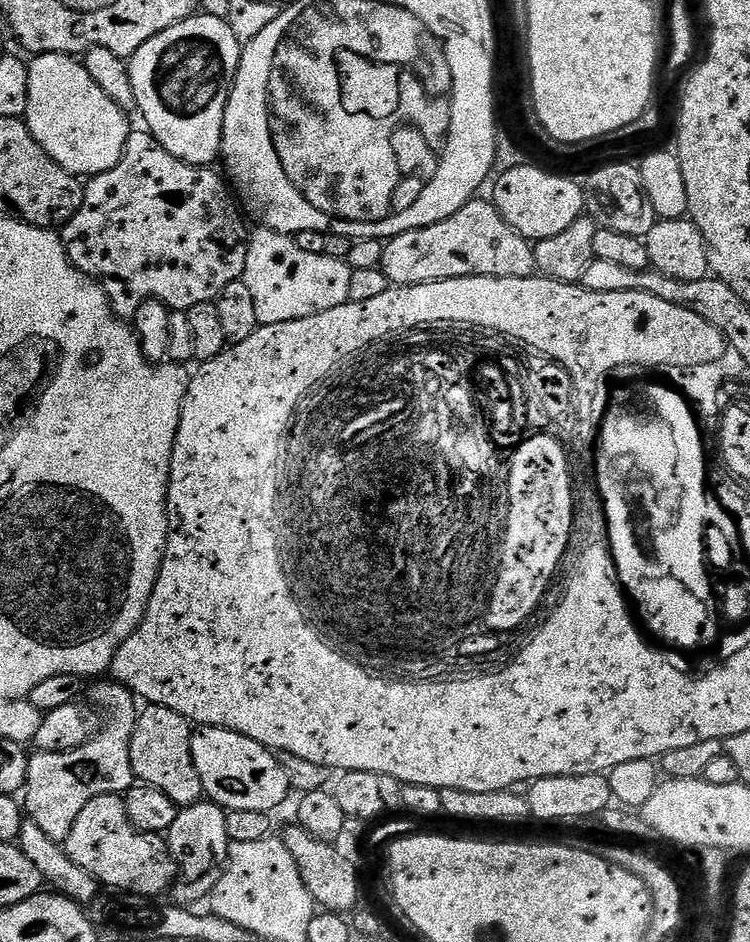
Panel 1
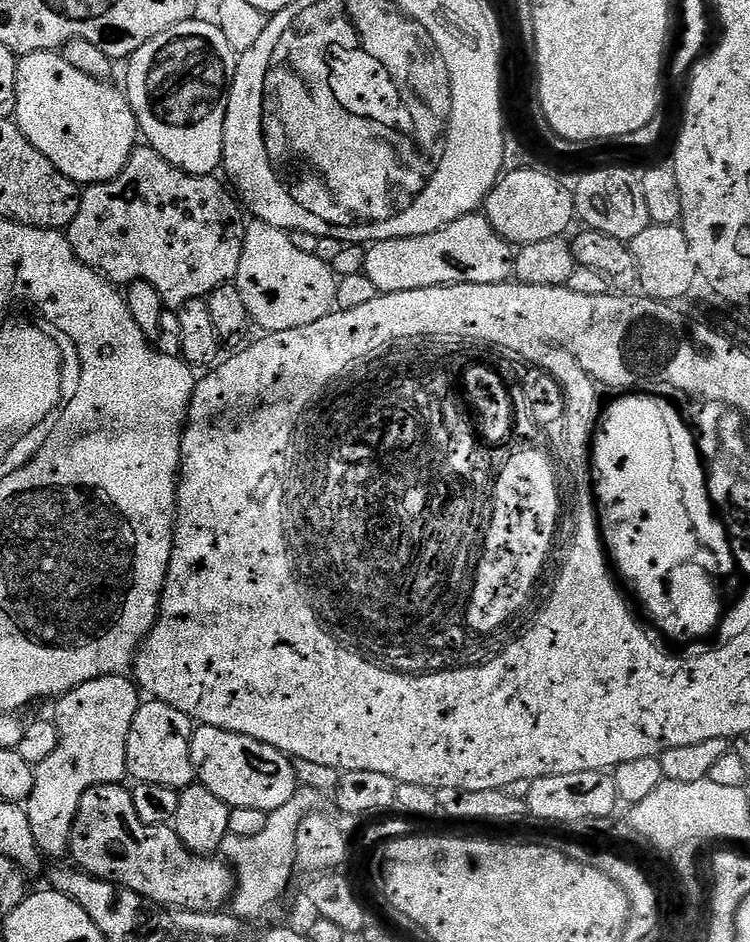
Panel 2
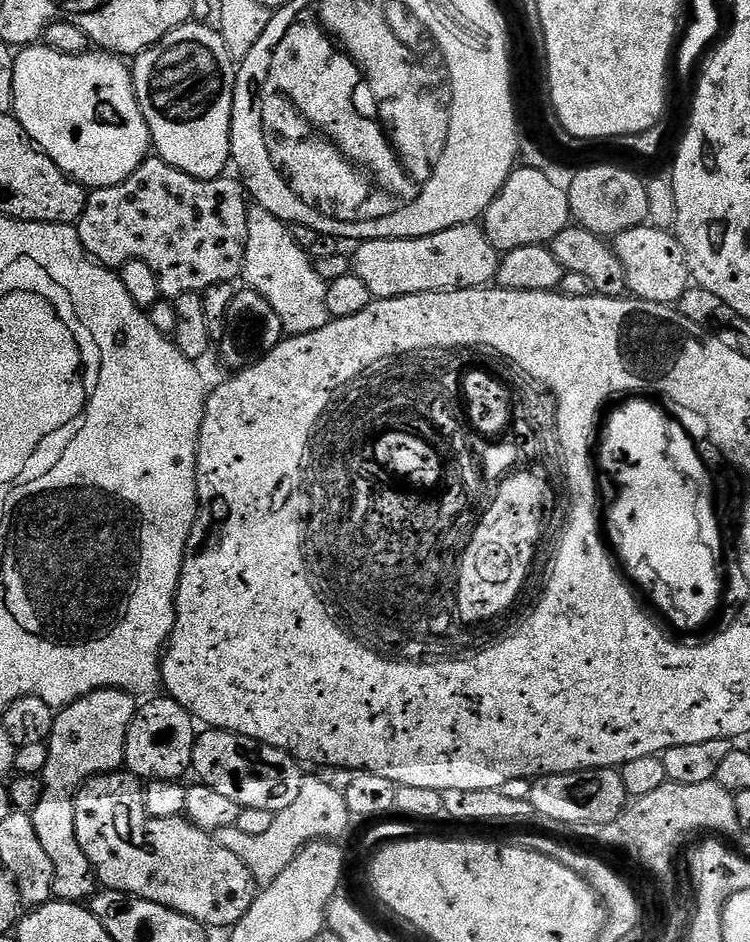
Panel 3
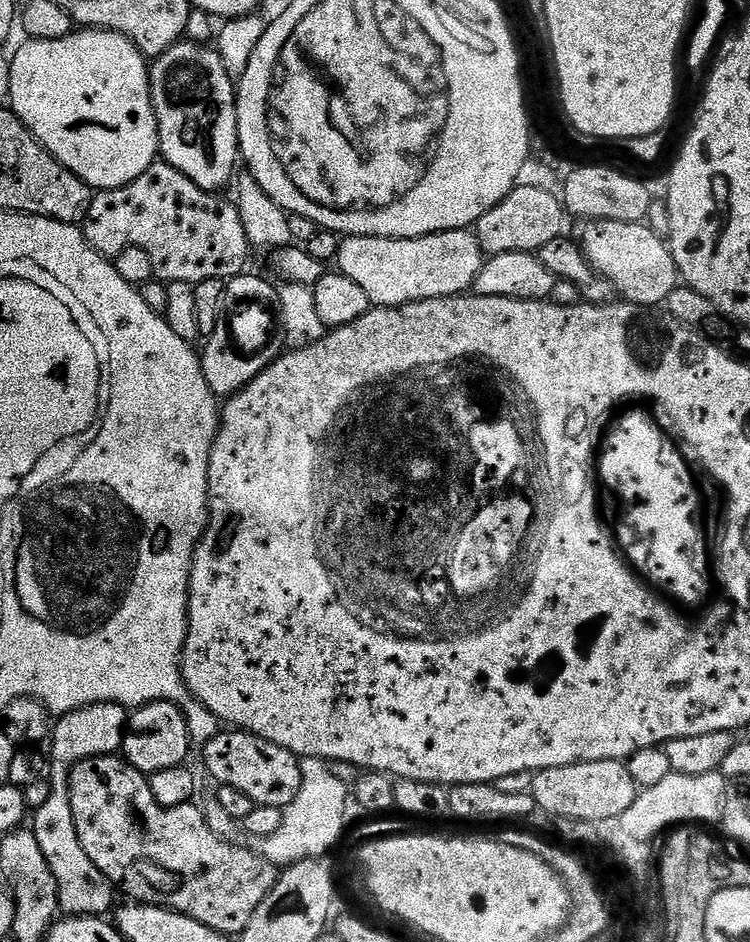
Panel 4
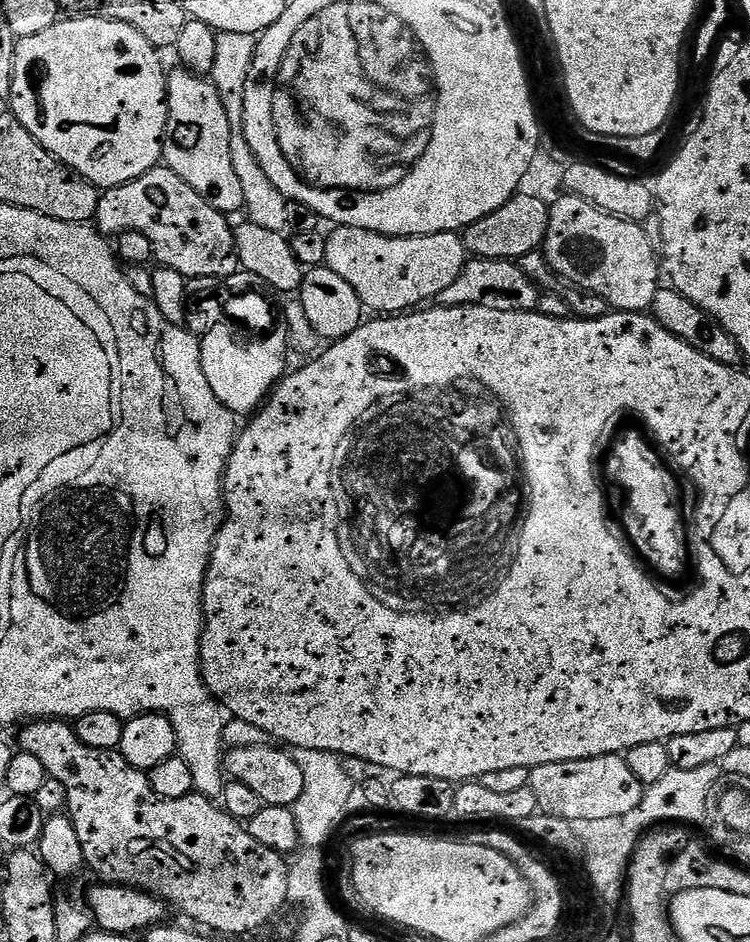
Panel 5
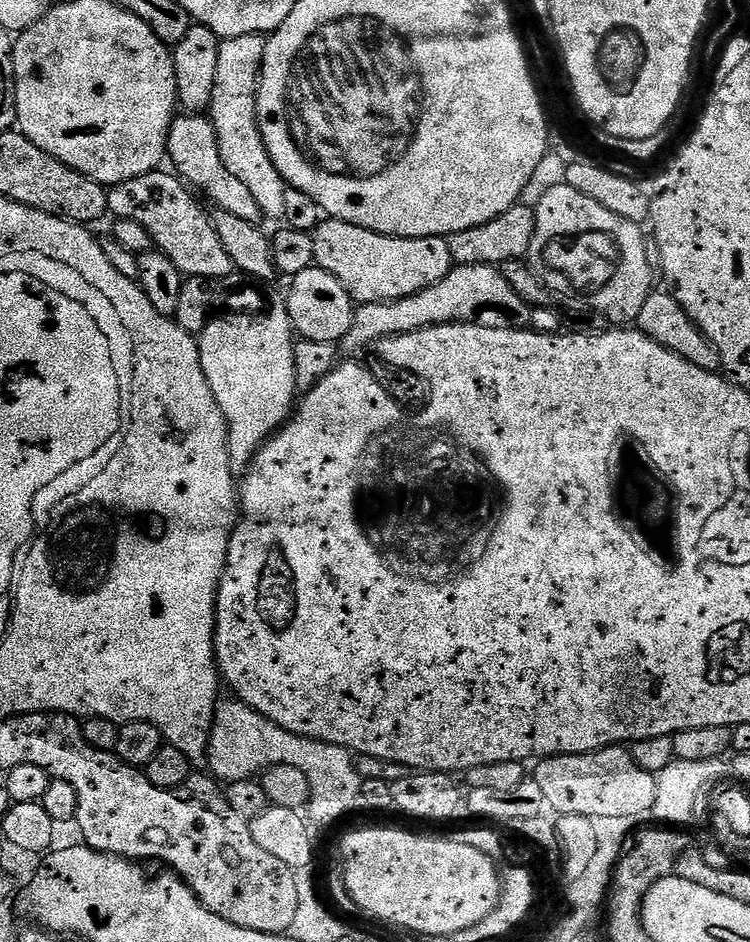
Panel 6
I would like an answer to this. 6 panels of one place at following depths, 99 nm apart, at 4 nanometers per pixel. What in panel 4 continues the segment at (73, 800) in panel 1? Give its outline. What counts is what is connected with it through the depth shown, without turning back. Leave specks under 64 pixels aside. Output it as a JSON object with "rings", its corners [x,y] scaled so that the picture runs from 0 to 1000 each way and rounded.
{"rings":[[[143,743],[135,747],[107,749],[104,754],[91,756],[79,761],[68,774],[69,807],[67,803],[67,814],[61,824],[69,830],[69,838],[61,852],[55,858],[47,859],[40,878],[51,890],[51,898],[56,898],[56,911],[61,911],[67,928],[72,928],[72,936],[77,941],[79,967],[87,973],[137,973],[139,967],[144,963],[145,965],[151,963],[149,937],[141,932],[141,928],[136,928],[136,924],[131,924],[131,919],[125,919],[125,915],[120,915],[120,907],[115,907],[115,902],[109,902],[109,894],[104,894],[104,881],[99,877],[99,860],[93,856],[91,842],[91,823],[104,809],[127,803],[148,803],[159,799],[165,793],[165,778],[171,771],[172,759],[172,753],[164,752],[160,747],[148,747]]]}

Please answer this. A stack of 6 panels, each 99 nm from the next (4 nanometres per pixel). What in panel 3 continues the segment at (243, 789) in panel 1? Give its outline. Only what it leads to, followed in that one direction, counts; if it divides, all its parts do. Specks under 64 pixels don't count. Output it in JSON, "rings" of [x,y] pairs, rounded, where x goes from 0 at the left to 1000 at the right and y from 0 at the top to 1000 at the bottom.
{"rings":[[[272,775],[261,783],[255,818],[267,823],[263,824],[265,831],[291,839],[291,843],[300,844],[309,851],[317,851],[320,858],[371,863],[388,856],[403,839],[407,821],[400,820],[400,815],[401,808],[385,798],[317,776]]]}

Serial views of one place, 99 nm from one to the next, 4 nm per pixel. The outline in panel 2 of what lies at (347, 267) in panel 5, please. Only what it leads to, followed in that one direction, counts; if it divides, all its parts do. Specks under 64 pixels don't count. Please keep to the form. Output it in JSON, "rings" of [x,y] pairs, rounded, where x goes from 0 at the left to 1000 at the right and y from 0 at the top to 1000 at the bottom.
{"rings":[[[617,229],[589,244],[552,253],[503,255],[488,266],[484,290],[499,299],[503,311],[563,308],[601,301],[675,301],[688,287],[684,260],[653,240],[649,229]]]}

